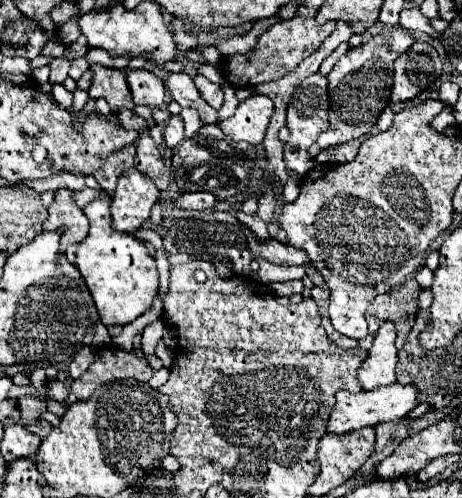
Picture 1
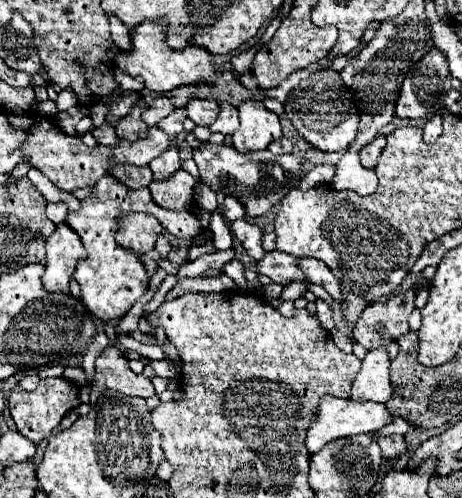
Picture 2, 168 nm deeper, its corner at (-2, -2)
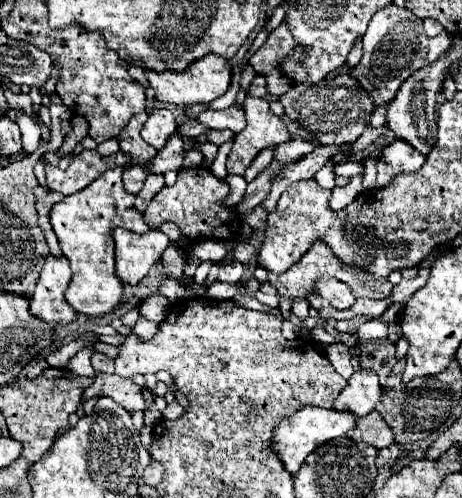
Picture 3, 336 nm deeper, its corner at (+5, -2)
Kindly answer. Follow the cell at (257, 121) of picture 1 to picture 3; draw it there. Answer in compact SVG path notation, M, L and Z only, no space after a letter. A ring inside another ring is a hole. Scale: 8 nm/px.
M246 96L244 112L246 128L234 138L234 148L226 162L228 174L244 174L260 150L274 148L290 138L284 120L272 114L266 98Z

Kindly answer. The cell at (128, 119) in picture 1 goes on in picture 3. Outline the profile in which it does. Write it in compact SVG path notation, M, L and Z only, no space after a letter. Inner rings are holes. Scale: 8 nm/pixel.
M190 120L190 122L186 122L186 124L182 124L180 128L178 128L178 134L182 134L182 136L190 136L190 138L196 138L196 136L200 136L200 134L208 134L210 132L210 128L206 128L202 122L194 122L194 120Z

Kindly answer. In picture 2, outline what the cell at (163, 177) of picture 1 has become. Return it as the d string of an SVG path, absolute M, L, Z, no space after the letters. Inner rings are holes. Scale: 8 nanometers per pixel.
M177 170L171 178L165 178L163 182L151 182L149 190L159 206L187 210L193 208L193 186L193 176L185 170Z

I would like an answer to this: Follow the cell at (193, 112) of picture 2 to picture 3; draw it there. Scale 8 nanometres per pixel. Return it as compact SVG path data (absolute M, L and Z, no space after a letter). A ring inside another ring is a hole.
M230 106L226 110L204 110L198 120L202 124L206 124L208 128L214 130L232 130L234 134L238 134L244 126L246 126L246 118L244 118L244 110Z

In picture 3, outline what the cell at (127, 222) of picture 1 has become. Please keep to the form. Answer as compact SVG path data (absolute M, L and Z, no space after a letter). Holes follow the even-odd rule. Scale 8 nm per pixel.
M116 228L116 276L122 284L136 286L142 282L150 268L160 260L170 238L160 230L148 230L146 234L136 234L130 230Z

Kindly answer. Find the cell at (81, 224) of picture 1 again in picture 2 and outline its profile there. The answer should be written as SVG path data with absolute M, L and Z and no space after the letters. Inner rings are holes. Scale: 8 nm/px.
M67 222L57 224L55 232L47 238L47 270L43 274L43 286L51 292L67 292L69 280L79 258L87 258L83 242Z

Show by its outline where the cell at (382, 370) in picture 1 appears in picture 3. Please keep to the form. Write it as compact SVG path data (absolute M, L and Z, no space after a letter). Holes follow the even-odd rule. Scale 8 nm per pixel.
M358 370L348 380L342 394L334 400L334 410L350 412L356 418L370 414L382 396L378 376L372 370Z

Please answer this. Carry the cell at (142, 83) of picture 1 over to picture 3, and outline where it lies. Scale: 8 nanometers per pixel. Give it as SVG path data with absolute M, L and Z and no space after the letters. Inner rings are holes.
M166 108L154 110L142 128L142 138L150 146L160 150L160 148L164 148L164 142L168 142L168 138L176 132L176 128L178 128L178 124L170 110L166 110Z

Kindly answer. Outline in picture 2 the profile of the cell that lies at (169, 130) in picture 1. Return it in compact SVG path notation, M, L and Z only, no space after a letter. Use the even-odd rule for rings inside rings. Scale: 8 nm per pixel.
M173 142L173 144L165 150L165 154L161 154L159 158L155 158L155 160L149 164L149 168L153 170L153 178L155 178L155 180L167 178L167 176L171 176L173 172L177 172L177 170L181 168L181 164L179 164L179 146Z

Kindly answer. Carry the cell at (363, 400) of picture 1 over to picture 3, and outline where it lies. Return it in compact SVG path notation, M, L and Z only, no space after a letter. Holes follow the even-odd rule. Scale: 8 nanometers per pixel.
M304 406L302 410L284 418L276 426L276 432L270 438L270 450L280 458L282 466L286 466L286 470L294 476L300 470L306 456L314 448L318 448L322 442L344 436L354 426L356 426L356 418L350 412L336 412L336 410L326 410L326 408L316 408L316 406Z

